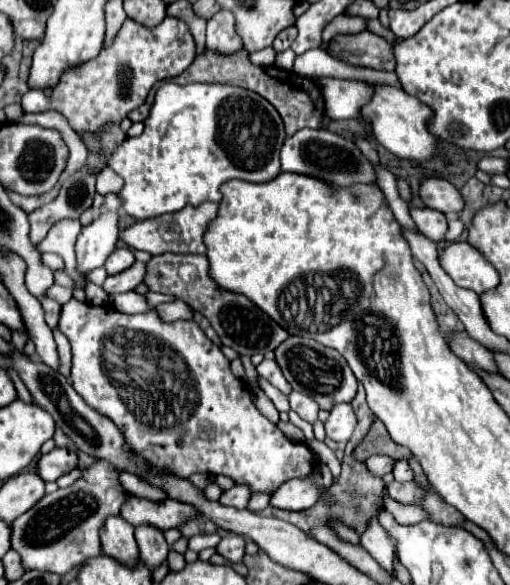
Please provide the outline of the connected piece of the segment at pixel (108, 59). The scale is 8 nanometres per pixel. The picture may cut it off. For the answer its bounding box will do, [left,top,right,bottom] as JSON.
[22,17,196,157]

